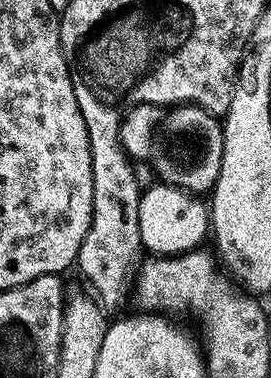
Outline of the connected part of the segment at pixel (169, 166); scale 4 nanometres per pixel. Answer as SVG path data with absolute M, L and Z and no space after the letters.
M182 103L170 108L159 125L159 133L165 138L156 142L151 153L156 180L194 195L205 195L219 179L219 167L223 163L223 139L225 130L214 114L196 103Z

